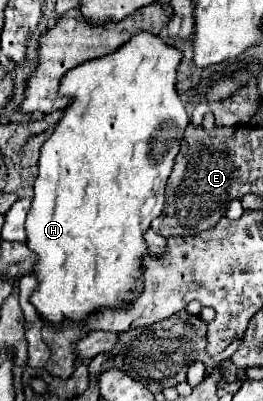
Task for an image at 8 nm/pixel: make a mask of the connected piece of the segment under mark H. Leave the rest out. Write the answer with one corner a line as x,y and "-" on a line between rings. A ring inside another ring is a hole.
139,32
135,34
129,42
125,42
121,48
117,48
117,52
95,58
95,60
87,60
75,68
71,68
59,82
59,96
69,98
67,108
63,110
63,118
61,122
55,126
53,134
47,138
47,142
41,146
41,158
39,158
39,176
35,180
35,196
33,196
33,204
25,222
25,230
27,230
27,246
37,254
37,266
35,266
35,274
39,278
39,286
37,290
31,294
31,304
37,308
37,312
51,324
55,324
55,328
43,326
43,340
47,342
49,350
51,350
51,358
45,366
47,372
51,372
53,376
61,376
67,378
73,372
73,364
75,364
75,354
73,354
73,342
79,340
79,336
85,336
85,332
79,328
81,322
97,312
99,308
119,308
123,304
127,304
127,300
131,300
131,296
135,296
135,292
139,292
139,280
133,280
135,276
139,276
139,260
149,252
147,244
143,240
143,232
149,228
151,220
157,218
163,210
165,204
165,182
171,174
173,168
173,160
179,152
179,142
183,138
183,132
189,124
189,114
177,94
175,88
175,80
177,80
177,68
181,64
181,50
165,44
159,36
151,34
151,32
-
63,318
69,318
73,324
65,330
59,330

